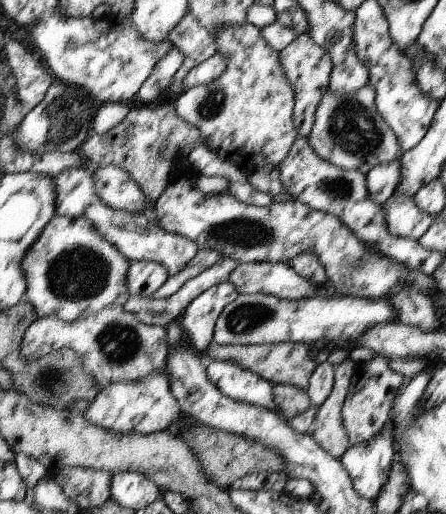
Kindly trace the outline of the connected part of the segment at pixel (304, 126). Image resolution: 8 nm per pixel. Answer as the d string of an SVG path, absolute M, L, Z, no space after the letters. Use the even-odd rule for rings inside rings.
M301 33L297 39L280 51L279 59L281 67L285 71L285 75L295 93L293 121L295 129L298 131L299 137L309 137L311 129L313 129L313 121L315 121L315 113L317 107L323 99L323 95L327 93L330 73L332 71L332 61L326 49L321 45L317 45L311 36L307 33Z

